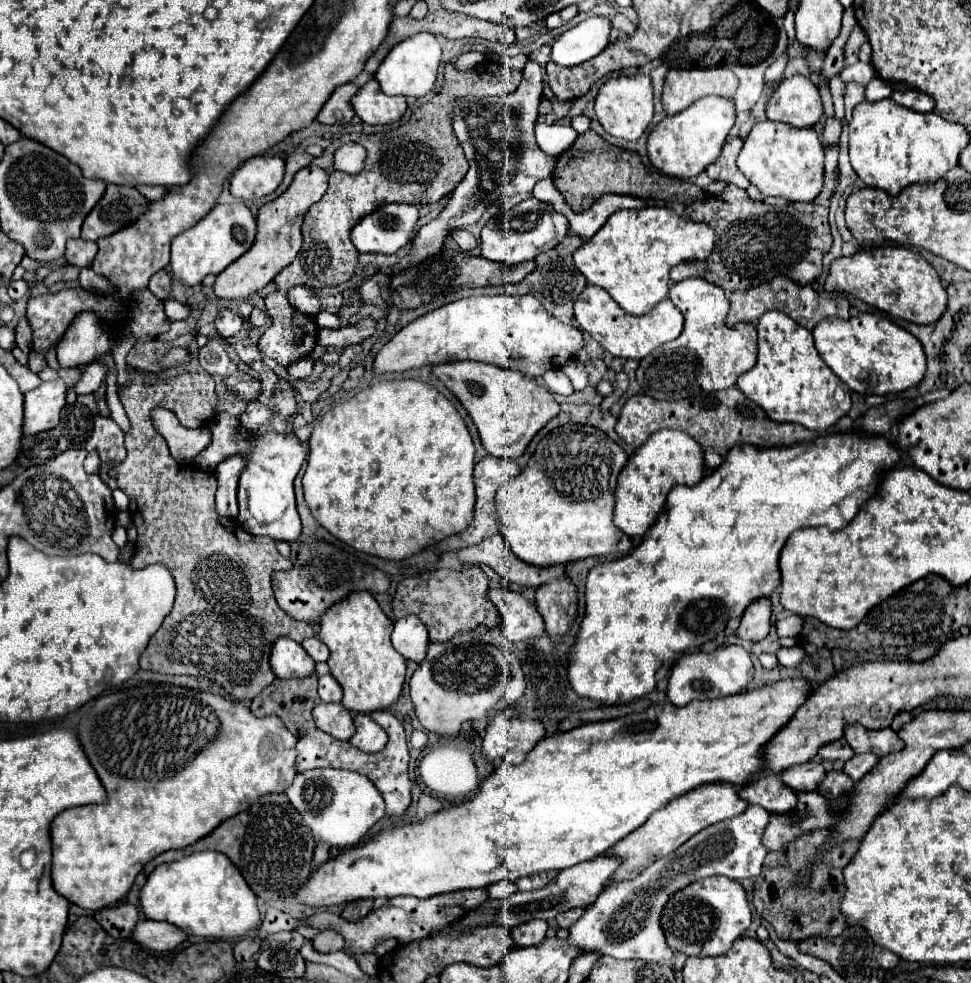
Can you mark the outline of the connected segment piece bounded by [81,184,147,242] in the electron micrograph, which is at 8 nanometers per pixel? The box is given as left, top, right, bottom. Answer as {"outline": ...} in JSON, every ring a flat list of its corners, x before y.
{"outline":[[109,184,103,198,97,202,91,214,87,214,81,228,81,238,91,242,105,238,135,222,145,214,145,210,147,200,139,194,137,188]]}

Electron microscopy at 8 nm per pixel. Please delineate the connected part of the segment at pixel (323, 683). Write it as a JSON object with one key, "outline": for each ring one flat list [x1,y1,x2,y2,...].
{"outline":[[331,674,319,678,319,696,323,702,341,702,341,686]]}

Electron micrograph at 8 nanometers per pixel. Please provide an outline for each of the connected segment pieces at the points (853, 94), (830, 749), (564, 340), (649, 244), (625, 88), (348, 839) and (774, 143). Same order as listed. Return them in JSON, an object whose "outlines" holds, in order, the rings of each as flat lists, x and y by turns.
{"outlines":[[[847,84,847,86,845,86,845,96,843,96,843,100,845,100,845,120,847,120,847,122,849,122,849,118,851,118,851,110,853,110,859,102,865,100,863,92,865,92,865,88,863,88,861,84]],[[845,738,835,740,835,742,829,742,829,744,825,744,825,746,819,750,819,758,831,760,831,762,835,762,835,760,847,762,847,760,851,760,853,756,855,756,855,752,853,752,853,748,847,744]],[[533,294,471,296,413,320,379,350,373,368,385,374,451,360,477,360,507,370,519,370,529,378,539,378,547,370,557,370,573,360,581,348,581,330,555,320]],[[649,206,643,210,619,210,615,212,605,226,587,238,583,246,579,246,573,252,573,260,581,274,587,278,587,282,597,284,609,292,609,296,629,314,641,316,653,310,663,298,669,294,669,270,675,264,681,262,693,262,693,260,707,260,715,244,715,230,703,222,689,220,685,216,679,216,675,210,669,208,657,208]],[[631,74,631,76,617,76,609,78,595,98,595,112,597,120,601,122,603,130,615,138,623,140,637,140,653,120,653,84,651,78,645,74]],[[315,768,297,772,293,784,287,788,287,798,303,814,303,820,313,830,315,840,327,842,333,850,359,844,369,828,385,816,385,804,375,784,371,784,367,776,351,770]],[[763,120,745,138,737,166,763,196,811,202,823,188,823,158,823,144,815,128,791,128,783,122]]]}

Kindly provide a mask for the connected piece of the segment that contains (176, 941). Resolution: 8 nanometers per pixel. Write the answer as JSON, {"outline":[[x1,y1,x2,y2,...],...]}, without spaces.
{"outline":[[143,920,135,926,133,930,133,940,137,940,139,944,143,944,145,948,157,950,157,952,169,952,179,948,189,936,177,928,171,926,167,922,151,922,151,920]]}

